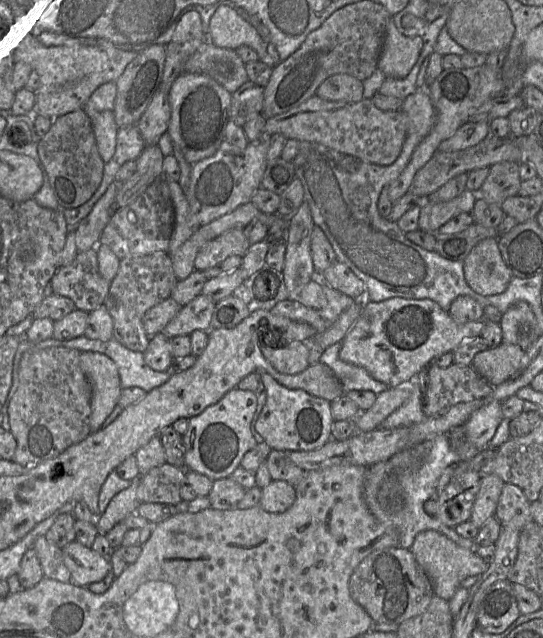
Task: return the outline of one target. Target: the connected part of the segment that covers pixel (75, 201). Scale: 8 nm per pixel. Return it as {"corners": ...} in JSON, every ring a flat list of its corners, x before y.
{"corners":[[83,109,52,120,49,131,40,138,38,155,58,204,72,209,87,202,99,187,104,170,88,114]]}

